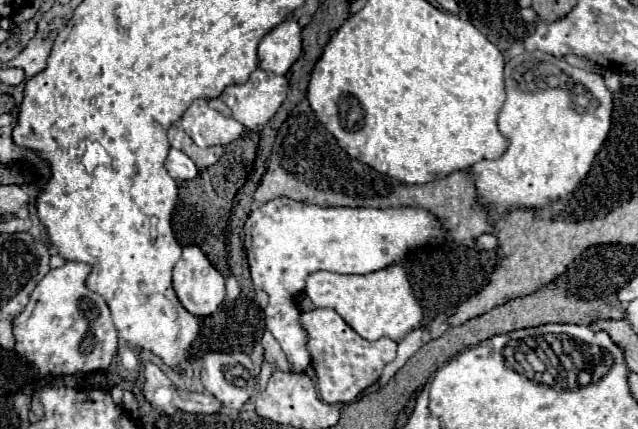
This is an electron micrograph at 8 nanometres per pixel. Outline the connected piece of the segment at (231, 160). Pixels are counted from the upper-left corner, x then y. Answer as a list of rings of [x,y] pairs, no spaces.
[[[246,131],[242,137],[226,145],[224,155],[212,167],[200,171],[196,181],[180,181],[178,183],[178,203],[172,213],[172,229],[176,241],[180,245],[198,245],[210,263],[224,275],[230,275],[228,259],[226,259],[226,237],[224,231],[228,227],[228,217],[232,209],[232,201],[238,189],[246,183],[248,173],[252,171],[256,151],[258,151],[260,135],[258,131]]]

